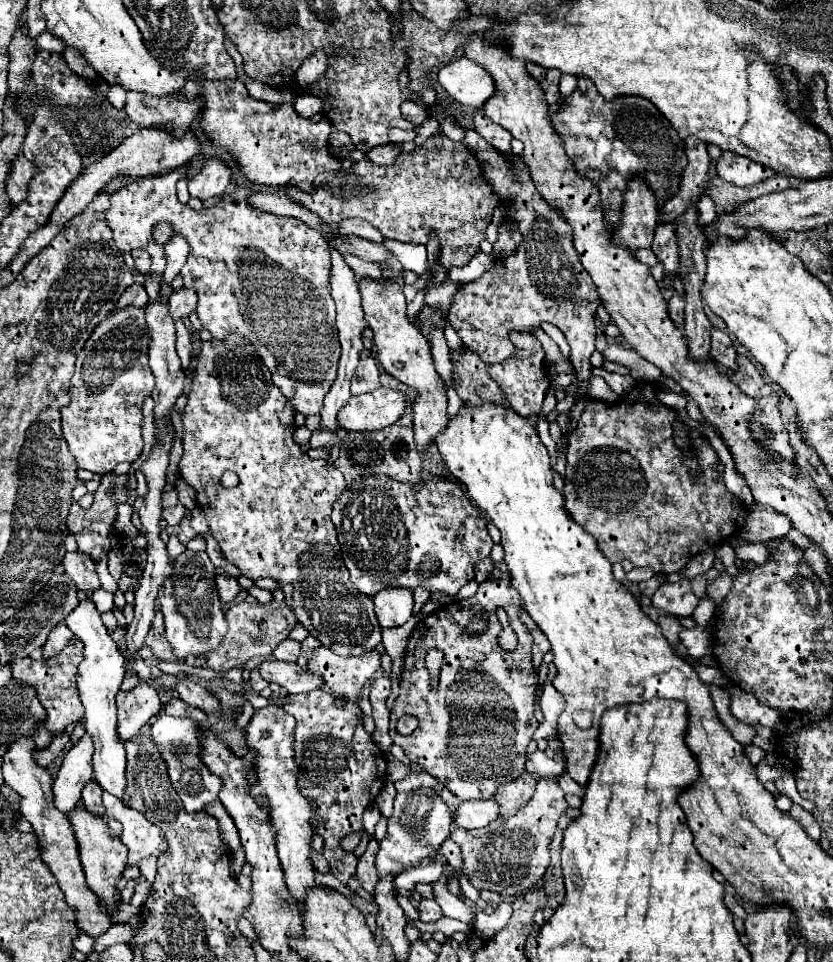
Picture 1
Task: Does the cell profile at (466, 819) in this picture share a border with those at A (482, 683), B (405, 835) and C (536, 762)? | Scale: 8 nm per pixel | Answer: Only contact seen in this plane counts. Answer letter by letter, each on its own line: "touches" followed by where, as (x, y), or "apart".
A: touches (476, 799)
B: touches (451, 818)
C: apart

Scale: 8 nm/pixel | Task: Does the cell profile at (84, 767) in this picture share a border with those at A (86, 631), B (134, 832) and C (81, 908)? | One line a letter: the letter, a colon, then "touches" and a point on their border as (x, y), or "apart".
A: touches (92, 753)
B: apart
C: touches (51, 800)

